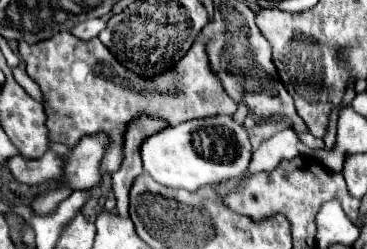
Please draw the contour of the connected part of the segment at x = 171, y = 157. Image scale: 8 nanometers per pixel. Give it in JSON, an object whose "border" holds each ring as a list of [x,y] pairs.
{"border":[[[212,116],[168,126],[162,132],[146,138],[140,152],[144,172],[150,174],[158,184],[168,188],[180,184],[188,192],[196,192],[202,186],[240,180],[252,160],[252,144],[248,132],[230,116]]]}

